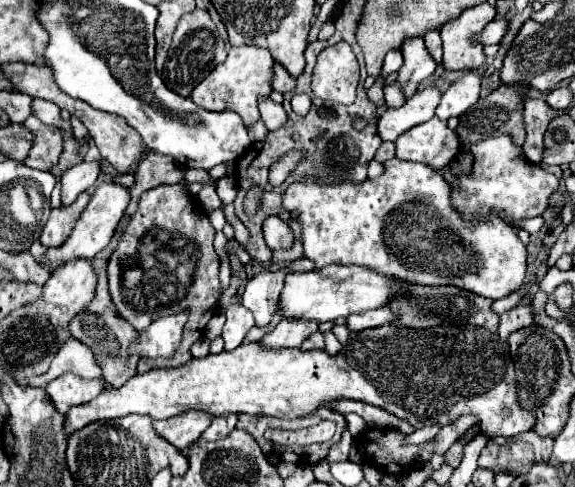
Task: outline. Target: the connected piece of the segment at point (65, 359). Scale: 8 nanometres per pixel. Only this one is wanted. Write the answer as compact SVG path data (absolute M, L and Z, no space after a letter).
M69 338L59 348L59 352L53 358L51 368L47 370L47 374L43 374L39 378L29 378L27 384L45 388L53 378L57 378L65 372L75 372L83 378L101 378L101 368L97 366L93 352L89 352L89 348L85 348L85 344L81 344L79 340Z

